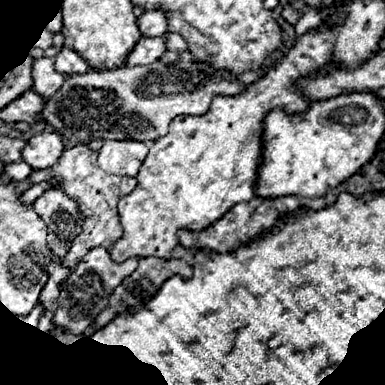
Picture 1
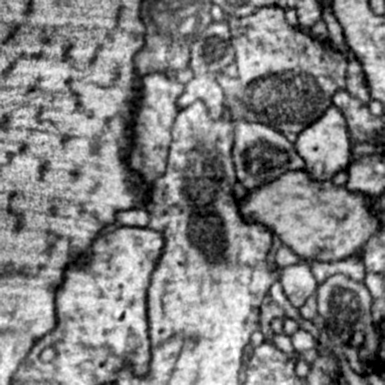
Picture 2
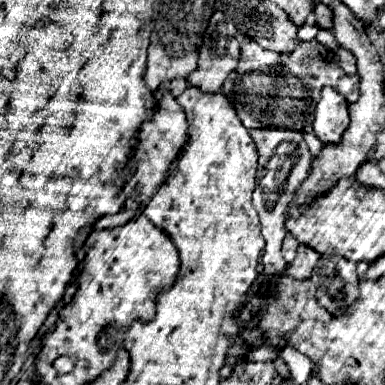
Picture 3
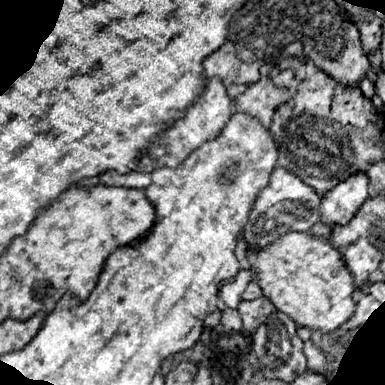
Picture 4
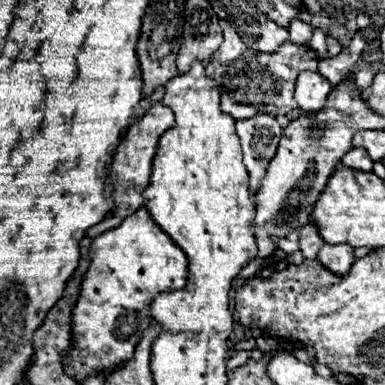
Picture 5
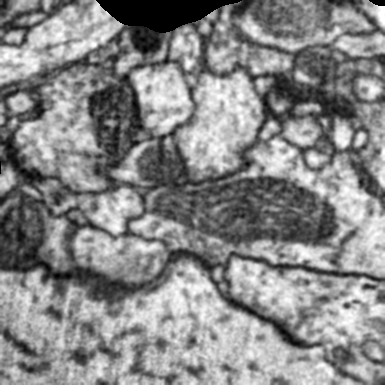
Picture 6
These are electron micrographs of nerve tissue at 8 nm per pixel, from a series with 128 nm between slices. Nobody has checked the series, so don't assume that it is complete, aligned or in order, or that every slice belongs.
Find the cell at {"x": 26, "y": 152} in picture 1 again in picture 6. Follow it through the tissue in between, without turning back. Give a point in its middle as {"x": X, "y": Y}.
{"x": 163, "y": 98}

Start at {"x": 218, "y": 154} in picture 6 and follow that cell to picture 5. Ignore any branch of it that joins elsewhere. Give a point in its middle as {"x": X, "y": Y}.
{"x": 362, "y": 210}

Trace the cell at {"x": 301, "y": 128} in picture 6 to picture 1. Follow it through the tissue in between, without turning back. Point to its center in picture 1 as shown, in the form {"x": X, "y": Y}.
{"x": 147, "y": 50}

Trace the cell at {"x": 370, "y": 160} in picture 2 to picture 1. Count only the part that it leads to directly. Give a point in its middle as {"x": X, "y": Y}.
{"x": 68, "y": 61}

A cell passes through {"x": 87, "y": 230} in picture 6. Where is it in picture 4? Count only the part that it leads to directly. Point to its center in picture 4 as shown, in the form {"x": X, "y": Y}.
{"x": 202, "y": 123}

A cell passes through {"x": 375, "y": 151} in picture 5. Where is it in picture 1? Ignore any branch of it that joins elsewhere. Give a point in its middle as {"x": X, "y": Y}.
{"x": 47, "y": 79}

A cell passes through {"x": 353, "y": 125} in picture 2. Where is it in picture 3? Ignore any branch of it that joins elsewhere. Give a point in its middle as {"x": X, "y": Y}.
{"x": 349, "y": 86}

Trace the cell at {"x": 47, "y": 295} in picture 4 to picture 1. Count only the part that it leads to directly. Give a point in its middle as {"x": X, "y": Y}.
{"x": 308, "y": 152}

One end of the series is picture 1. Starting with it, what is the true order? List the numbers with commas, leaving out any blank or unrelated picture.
1, 5, 3, 4, 2, 6

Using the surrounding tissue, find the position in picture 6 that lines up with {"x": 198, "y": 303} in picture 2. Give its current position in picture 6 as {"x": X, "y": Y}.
{"x": 307, "y": 228}

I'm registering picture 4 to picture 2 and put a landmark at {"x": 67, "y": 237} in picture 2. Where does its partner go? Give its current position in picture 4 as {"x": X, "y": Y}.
{"x": 58, "y": 178}

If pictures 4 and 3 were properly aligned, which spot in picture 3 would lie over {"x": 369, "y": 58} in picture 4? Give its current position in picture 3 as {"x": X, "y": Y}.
{"x": 285, "y": 2}

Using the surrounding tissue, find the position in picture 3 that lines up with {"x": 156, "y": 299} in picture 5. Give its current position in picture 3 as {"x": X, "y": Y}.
{"x": 148, "y": 300}

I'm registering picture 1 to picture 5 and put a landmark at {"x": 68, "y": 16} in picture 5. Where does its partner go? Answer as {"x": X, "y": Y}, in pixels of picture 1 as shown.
{"x": 190, "y": 370}

